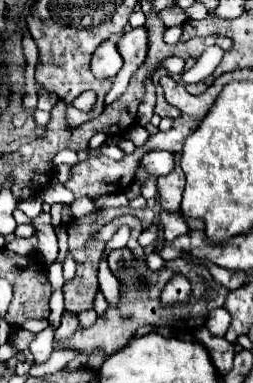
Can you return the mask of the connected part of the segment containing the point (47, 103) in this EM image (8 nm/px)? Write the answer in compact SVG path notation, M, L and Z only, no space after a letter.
M36 81L36 89L38 93L38 103L36 109L50 112L59 97L48 90L45 90L39 82Z

